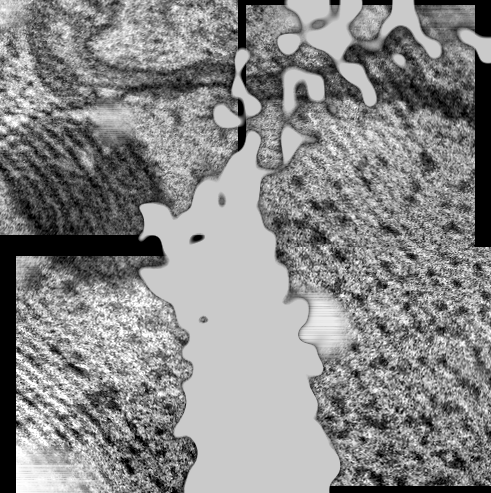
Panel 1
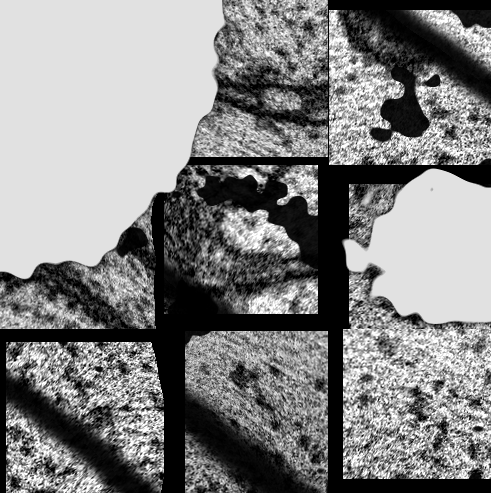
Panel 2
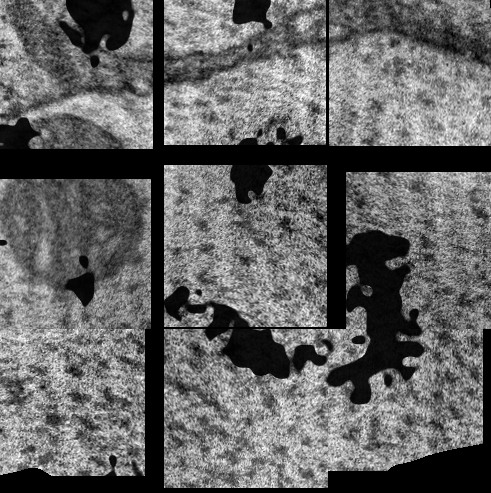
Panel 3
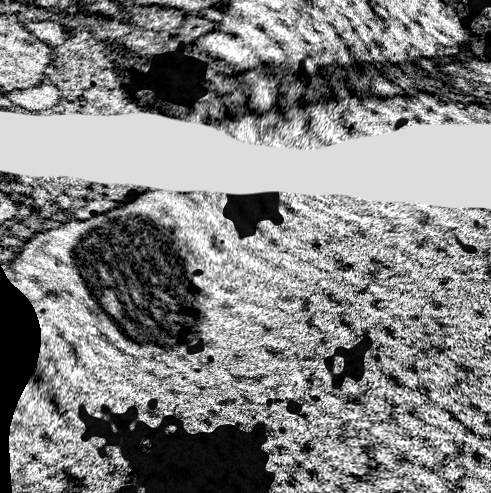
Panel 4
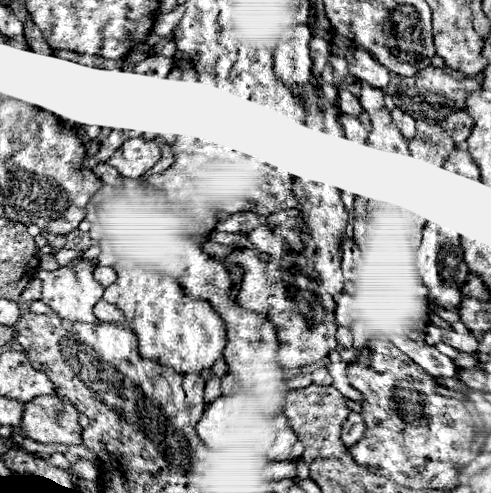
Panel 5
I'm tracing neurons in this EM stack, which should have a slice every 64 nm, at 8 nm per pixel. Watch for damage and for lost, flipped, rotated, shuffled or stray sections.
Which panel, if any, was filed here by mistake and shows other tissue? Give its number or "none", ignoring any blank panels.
5

